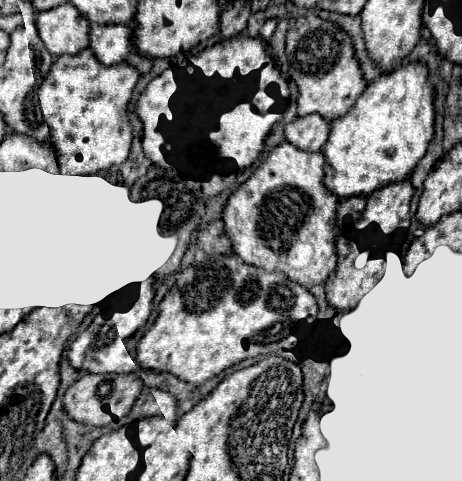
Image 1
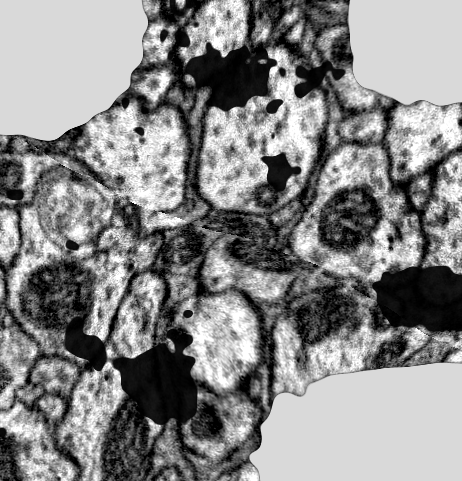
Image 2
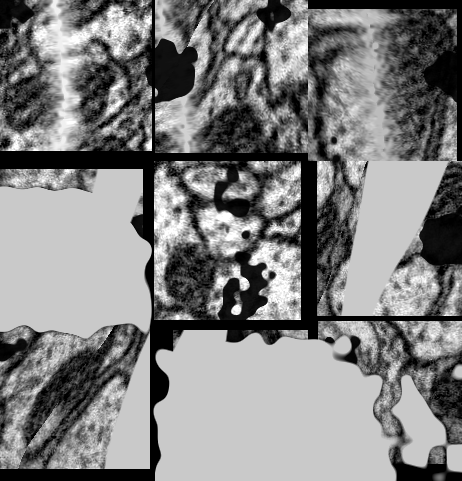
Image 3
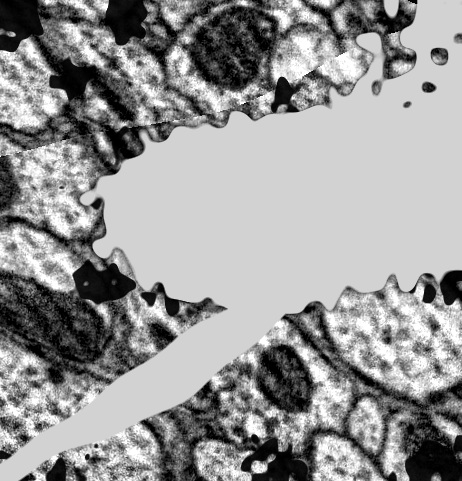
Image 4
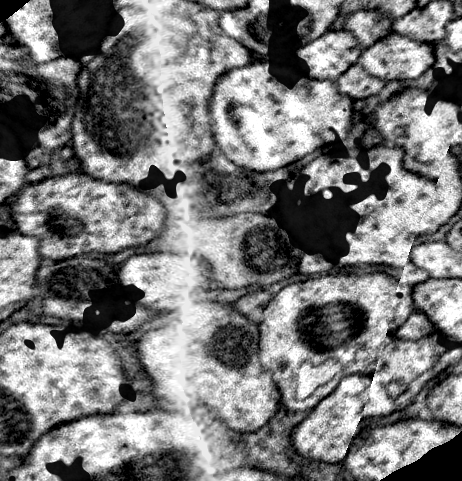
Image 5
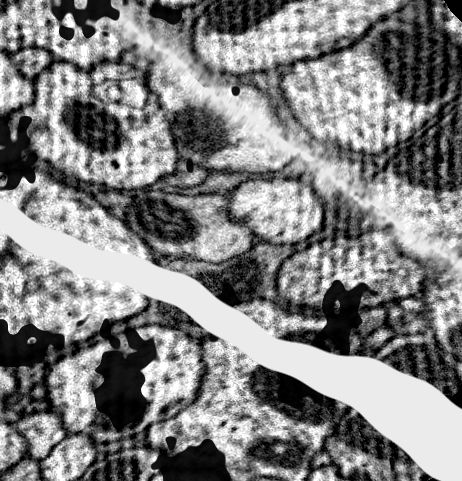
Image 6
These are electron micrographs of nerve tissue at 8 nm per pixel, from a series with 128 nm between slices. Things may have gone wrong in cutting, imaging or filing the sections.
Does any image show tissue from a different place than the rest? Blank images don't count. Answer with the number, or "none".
none

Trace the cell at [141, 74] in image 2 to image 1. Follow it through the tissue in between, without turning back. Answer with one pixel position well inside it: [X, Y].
[109, 44]

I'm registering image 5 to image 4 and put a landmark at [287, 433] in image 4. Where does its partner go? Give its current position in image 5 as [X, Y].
[355, 356]

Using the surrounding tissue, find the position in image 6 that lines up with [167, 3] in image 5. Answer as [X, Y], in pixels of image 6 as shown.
[242, 462]

